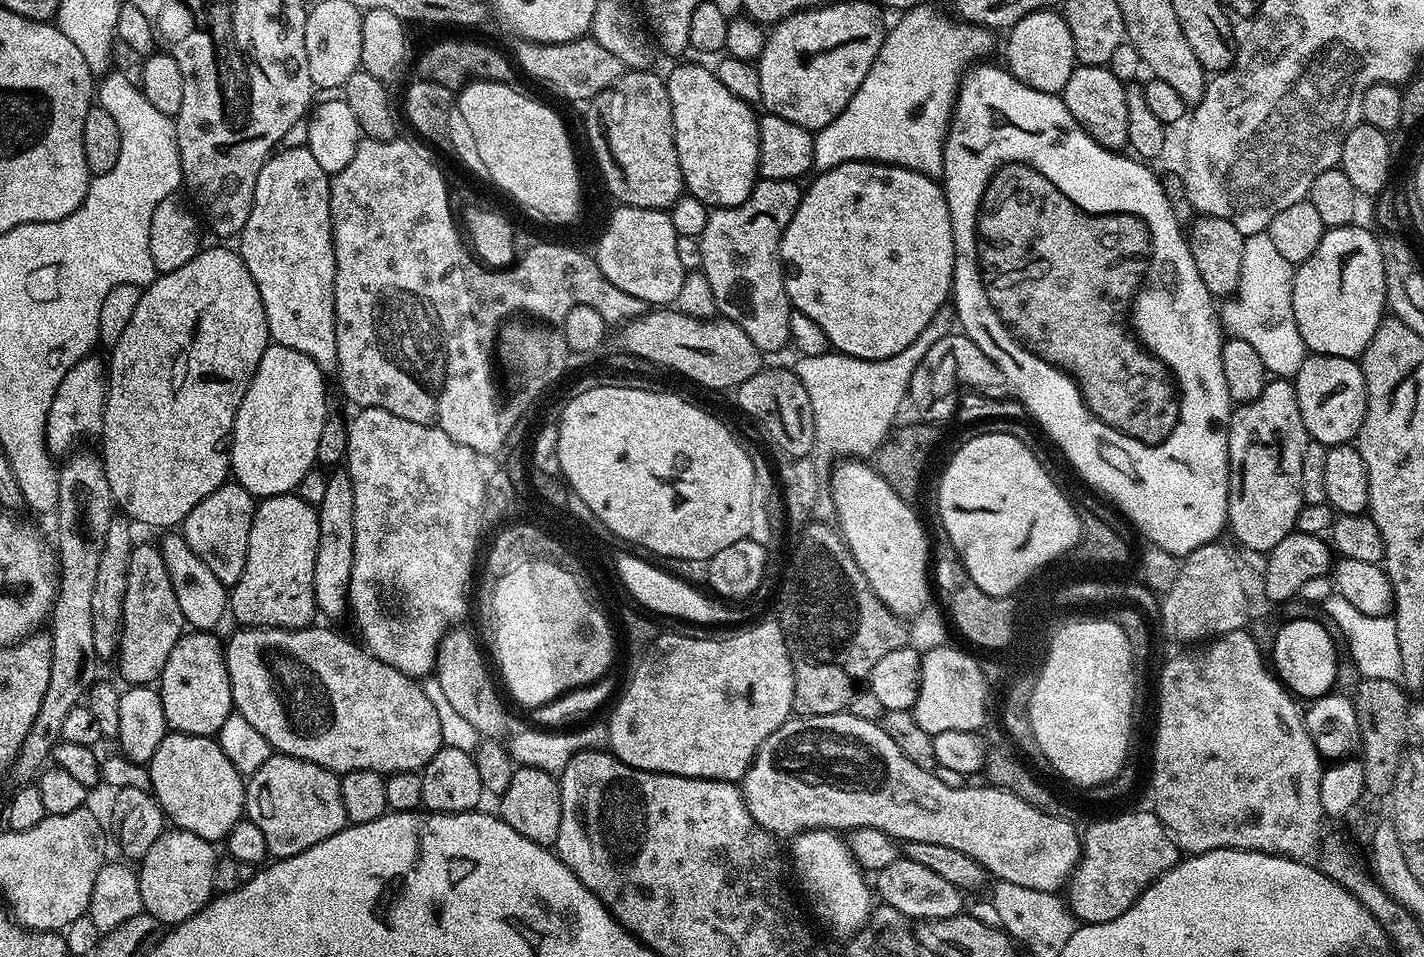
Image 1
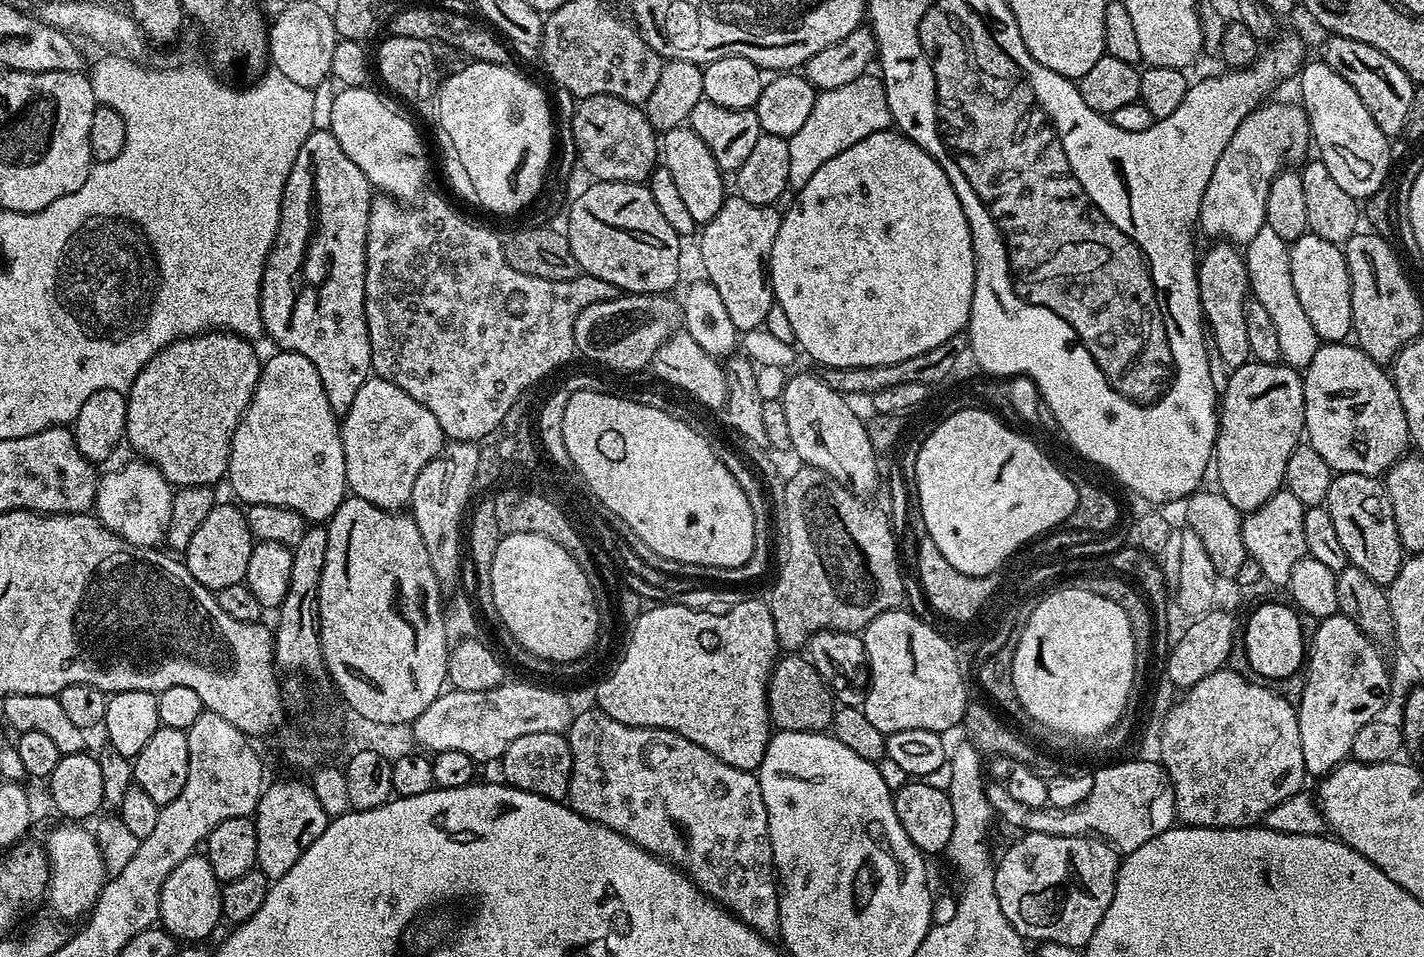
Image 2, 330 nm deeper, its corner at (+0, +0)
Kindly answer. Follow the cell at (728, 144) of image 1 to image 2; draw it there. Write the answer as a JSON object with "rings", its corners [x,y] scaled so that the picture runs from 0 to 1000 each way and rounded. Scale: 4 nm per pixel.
{"rings":[[[478,132],[466,139],[465,175],[471,178],[479,212],[482,214],[483,223],[487,228],[489,236],[497,234],[499,228],[501,228],[501,224],[507,219],[510,208],[509,181],[506,179],[504,169],[501,169],[501,161],[499,161],[499,153],[496,153],[496,148],[493,148],[493,144],[490,144],[490,140],[487,140],[485,132]]]}

